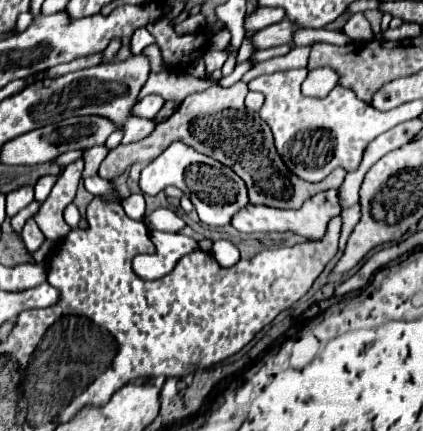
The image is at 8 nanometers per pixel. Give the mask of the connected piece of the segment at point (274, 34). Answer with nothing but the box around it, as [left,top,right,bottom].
[250,19,298,49]

